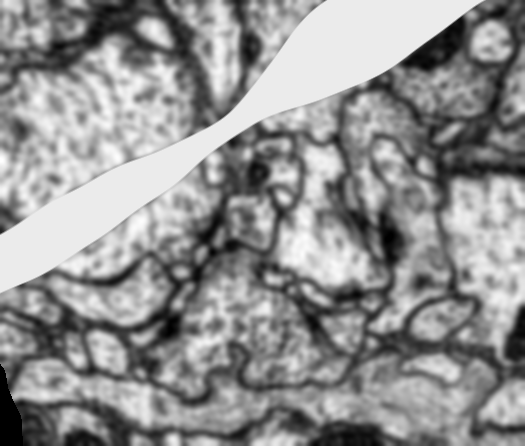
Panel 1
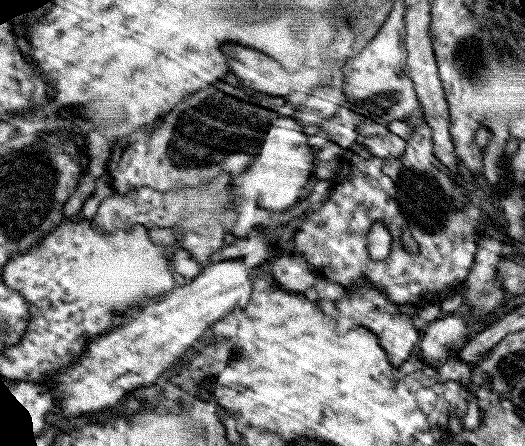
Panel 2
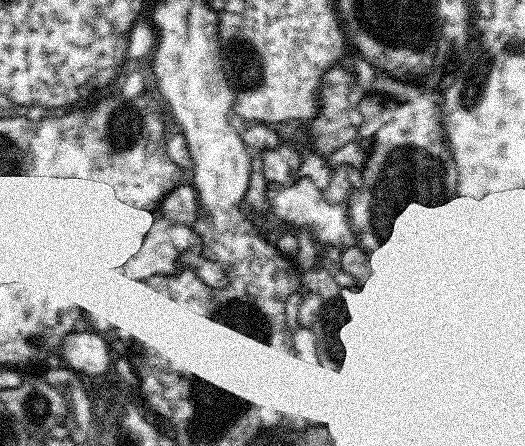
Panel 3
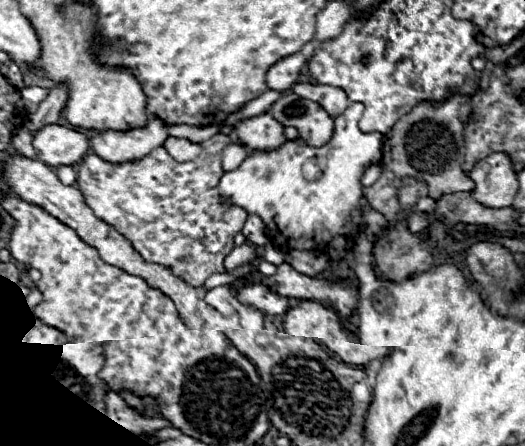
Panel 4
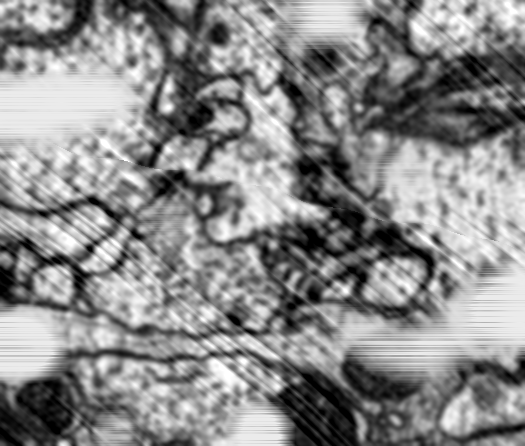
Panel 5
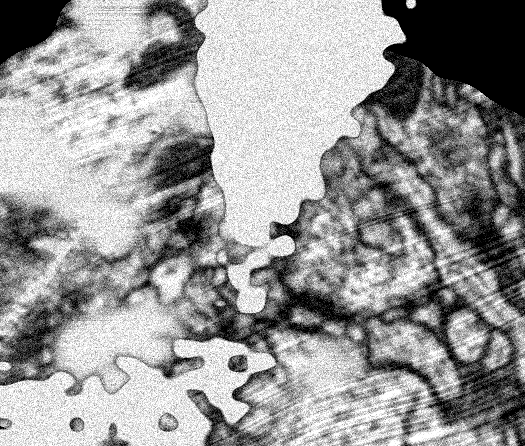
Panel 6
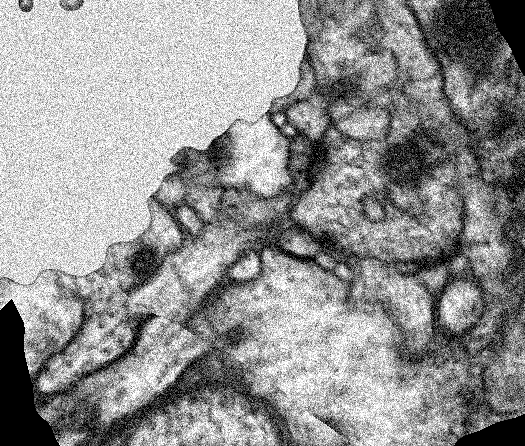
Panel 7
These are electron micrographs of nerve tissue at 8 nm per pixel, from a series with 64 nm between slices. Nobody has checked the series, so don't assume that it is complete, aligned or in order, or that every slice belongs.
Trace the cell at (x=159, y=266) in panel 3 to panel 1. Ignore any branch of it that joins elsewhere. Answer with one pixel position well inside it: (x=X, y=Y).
(x=133, y=300)

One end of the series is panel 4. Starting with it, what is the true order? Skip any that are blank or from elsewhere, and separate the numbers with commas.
4, 5, 1, 6, 7, 2, 3

